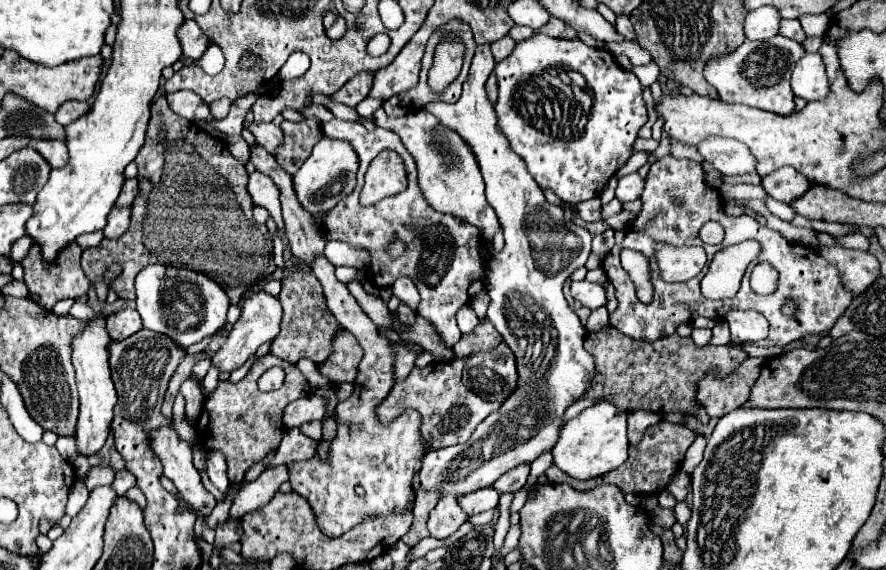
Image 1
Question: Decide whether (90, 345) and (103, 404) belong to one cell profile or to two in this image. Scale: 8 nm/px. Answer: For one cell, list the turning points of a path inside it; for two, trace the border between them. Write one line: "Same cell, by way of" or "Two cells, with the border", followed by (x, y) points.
Same cell, by way of (97, 375)

